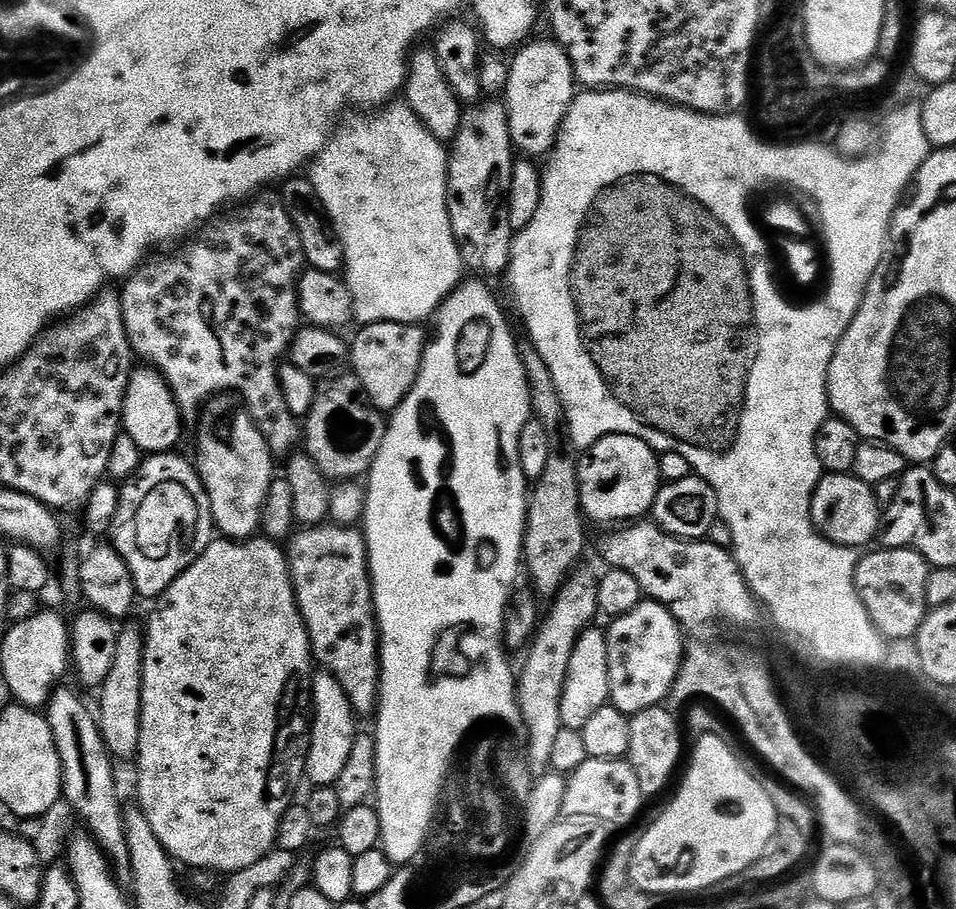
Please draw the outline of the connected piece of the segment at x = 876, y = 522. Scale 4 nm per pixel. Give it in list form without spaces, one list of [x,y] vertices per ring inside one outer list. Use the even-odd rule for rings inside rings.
[[[843,472],[821,475],[812,495],[812,520],[816,530],[830,542],[847,548],[864,550],[872,539],[877,539],[882,528],[882,505],[876,499],[873,485]]]

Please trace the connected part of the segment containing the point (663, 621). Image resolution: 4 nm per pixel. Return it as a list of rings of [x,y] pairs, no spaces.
[[[641,599],[630,614],[622,614],[611,621],[606,628],[606,654],[610,666],[610,690],[608,699],[616,709],[631,718],[642,710],[663,705],[672,692],[674,682],[680,673],[686,651],[685,633],[682,625],[672,616],[672,611],[657,600]]]

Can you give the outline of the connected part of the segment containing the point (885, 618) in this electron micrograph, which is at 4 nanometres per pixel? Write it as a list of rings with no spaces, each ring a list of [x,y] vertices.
[[[881,547],[879,551],[861,555],[856,565],[856,589],[874,626],[883,636],[889,641],[911,641],[929,611],[926,582],[930,565],[912,548]]]

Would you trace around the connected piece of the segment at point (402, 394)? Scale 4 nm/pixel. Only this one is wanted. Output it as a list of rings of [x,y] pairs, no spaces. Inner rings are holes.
[[[366,324],[350,340],[350,368],[369,402],[381,412],[391,414],[410,394],[422,366],[426,332],[420,324]]]

